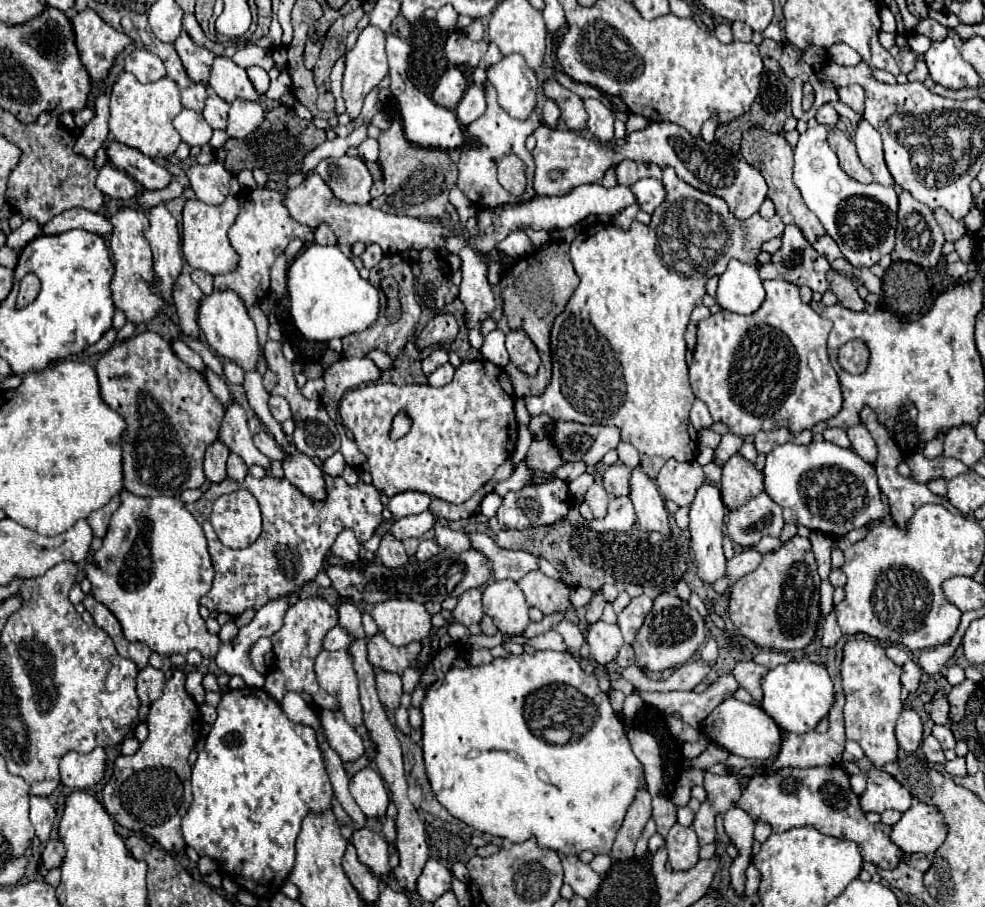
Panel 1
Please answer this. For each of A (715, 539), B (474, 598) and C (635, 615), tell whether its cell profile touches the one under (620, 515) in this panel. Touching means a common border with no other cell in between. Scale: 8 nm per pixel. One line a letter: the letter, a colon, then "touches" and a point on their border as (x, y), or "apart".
A: apart
B: apart
C: apart

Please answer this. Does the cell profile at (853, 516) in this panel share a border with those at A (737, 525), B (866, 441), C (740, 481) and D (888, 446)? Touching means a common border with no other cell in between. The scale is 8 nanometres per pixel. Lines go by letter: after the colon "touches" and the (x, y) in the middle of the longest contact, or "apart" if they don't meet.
A: touches (776, 503)
B: touches (861, 457)
C: touches (763, 480)
D: touches (881, 491)

